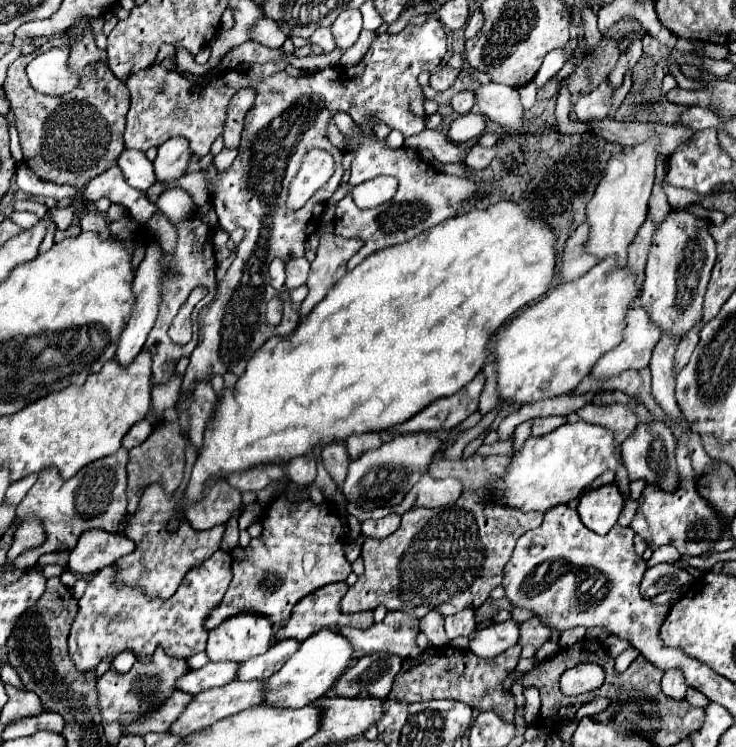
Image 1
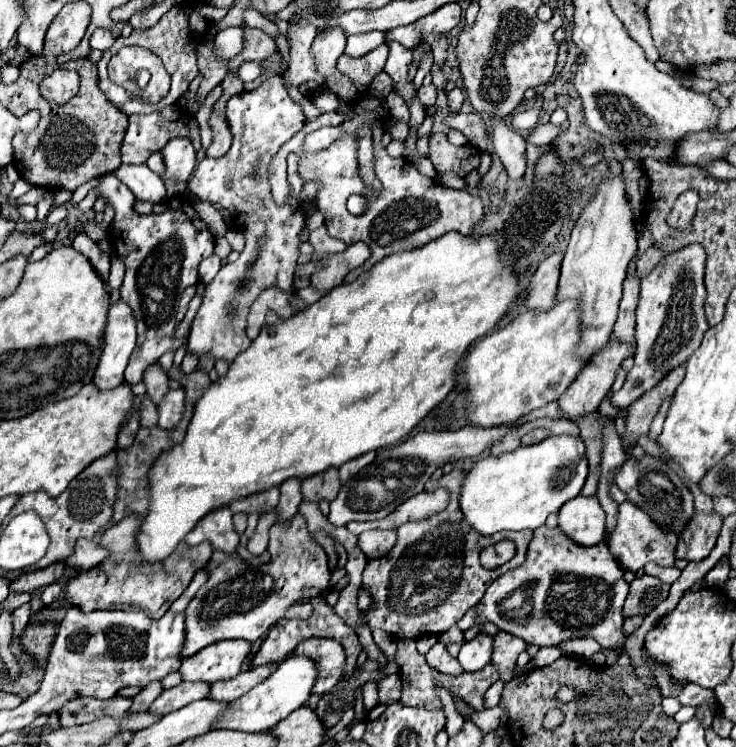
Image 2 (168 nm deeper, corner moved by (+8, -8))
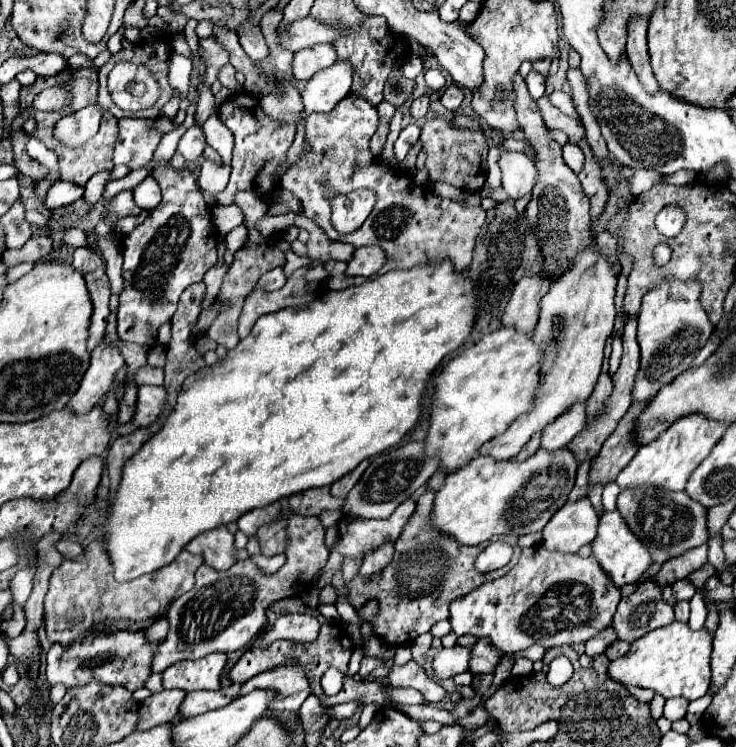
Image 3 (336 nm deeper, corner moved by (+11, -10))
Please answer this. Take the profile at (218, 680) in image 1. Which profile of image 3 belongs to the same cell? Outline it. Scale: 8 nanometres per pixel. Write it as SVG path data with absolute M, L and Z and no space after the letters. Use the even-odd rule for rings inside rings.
M162 690L158 694L152 694L150 698L146 698L140 704L138 728L150 730L158 724L166 724L166 722L176 720L184 698L186 698L184 690Z

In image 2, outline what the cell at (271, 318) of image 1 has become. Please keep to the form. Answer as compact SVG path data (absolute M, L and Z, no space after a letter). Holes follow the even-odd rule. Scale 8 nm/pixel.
M267 288L257 296L257 300L251 304L249 318L247 318L247 336L251 340L257 338L261 326L265 324L265 314L269 310L277 312L281 318L289 318L295 312L303 310L307 304L297 294L287 294L279 288Z

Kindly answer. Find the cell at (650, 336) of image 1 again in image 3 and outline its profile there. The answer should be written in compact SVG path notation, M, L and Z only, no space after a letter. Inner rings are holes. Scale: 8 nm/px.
M578 402L542 430L542 448L564 448L586 426L586 404Z

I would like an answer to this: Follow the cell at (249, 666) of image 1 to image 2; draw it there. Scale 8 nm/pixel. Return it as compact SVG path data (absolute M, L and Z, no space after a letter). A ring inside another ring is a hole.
M265 664L253 670L245 670L239 676L223 682L215 682L211 686L209 698L215 702L233 702L241 698L245 692L249 692L253 686L257 686L261 680L265 680L273 672L273 664Z

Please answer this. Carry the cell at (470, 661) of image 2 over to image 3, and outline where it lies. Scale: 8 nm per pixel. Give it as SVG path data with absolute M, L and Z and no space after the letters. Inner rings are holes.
M452 646L452 648L444 648L434 656L434 672L438 678L452 678L460 672L468 670L468 662L470 662L470 648L464 646Z

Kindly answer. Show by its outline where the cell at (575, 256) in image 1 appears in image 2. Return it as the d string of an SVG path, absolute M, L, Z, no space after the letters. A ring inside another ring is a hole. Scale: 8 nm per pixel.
M553 254L553 256L545 258L543 262L539 262L539 266L531 278L529 294L525 300L527 310L539 310L541 312L541 310L547 310L555 304L561 258L563 258L561 254Z

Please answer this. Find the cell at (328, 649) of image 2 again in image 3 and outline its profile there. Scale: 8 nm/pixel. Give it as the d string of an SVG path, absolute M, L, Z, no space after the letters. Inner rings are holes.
M284 662L276 668L270 668L248 682L242 684L242 694L248 694L256 688L276 688L278 698L270 706L272 710L292 710L298 712L302 702L312 694L310 690L310 680L304 672L304 666L300 662Z

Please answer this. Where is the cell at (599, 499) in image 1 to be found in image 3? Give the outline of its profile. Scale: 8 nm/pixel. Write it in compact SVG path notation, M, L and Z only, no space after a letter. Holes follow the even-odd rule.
M588 498L562 506L542 530L542 546L558 552L578 552L596 538L598 514Z

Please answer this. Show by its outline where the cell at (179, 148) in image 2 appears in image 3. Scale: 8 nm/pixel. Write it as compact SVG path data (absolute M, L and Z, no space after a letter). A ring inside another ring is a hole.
M188 128L186 134L180 138L180 144L178 144L178 152L184 156L186 162L194 162L202 150L206 146L206 136L200 128Z

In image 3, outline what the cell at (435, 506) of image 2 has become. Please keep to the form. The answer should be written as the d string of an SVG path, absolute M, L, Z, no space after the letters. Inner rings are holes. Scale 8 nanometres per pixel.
M408 498L408 500L402 502L402 504L396 508L396 512L394 512L390 518L386 518L386 520L360 520L360 518L356 518L356 520L352 520L350 524L346 524L346 518L344 518L344 520L340 522L340 544L330 552L330 560L328 560L326 568L318 574L318 578L316 578L316 588L324 588L326 584L330 584L332 574L334 574L336 570L340 570L340 564L342 564L342 558L344 558L344 556L362 558L360 554L364 554L364 552L368 552L368 550L372 550L372 548L384 544L384 542L394 542L394 540L400 536L400 530L402 530L402 526L406 524L406 520L410 518L410 514L414 512L414 508L416 508L416 502L414 502L412 498Z

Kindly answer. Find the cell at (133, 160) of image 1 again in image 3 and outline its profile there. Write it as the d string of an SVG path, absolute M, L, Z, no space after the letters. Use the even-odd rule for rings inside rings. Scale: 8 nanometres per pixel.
M148 174L134 190L134 202L140 206L140 208L146 208L146 210L154 210L160 202L162 202L162 192L160 192L160 186L158 182L154 180L152 174Z

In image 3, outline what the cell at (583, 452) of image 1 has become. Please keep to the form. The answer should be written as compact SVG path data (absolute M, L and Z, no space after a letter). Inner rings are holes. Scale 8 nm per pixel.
M540 448L524 462L518 462L514 458L496 460L492 456L476 456L464 468L448 474L434 500L432 526L434 530L442 530L444 534L454 536L464 546L478 546L482 542L488 542L492 536L524 536L540 532L548 524L548 520L566 504L568 494L574 488L576 468L578 460L568 448L560 448L554 452Z

